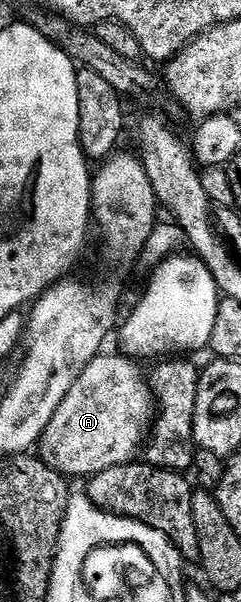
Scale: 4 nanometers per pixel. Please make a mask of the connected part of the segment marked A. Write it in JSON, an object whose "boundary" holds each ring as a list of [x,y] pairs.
{"boundary":[[[116,355],[94,357],[81,371],[43,433],[41,456],[68,479],[90,479],[109,467],[129,465],[140,456],[157,417],[157,404],[138,360]]]}

